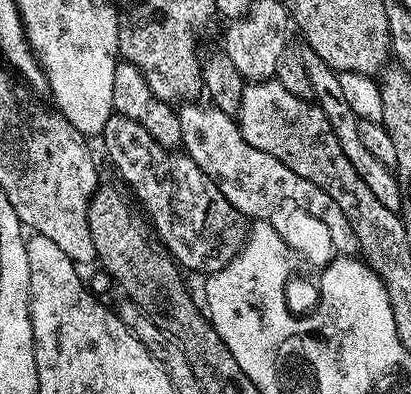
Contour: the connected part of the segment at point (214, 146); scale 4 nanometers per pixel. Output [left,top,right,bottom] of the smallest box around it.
[178,101,360,256]

